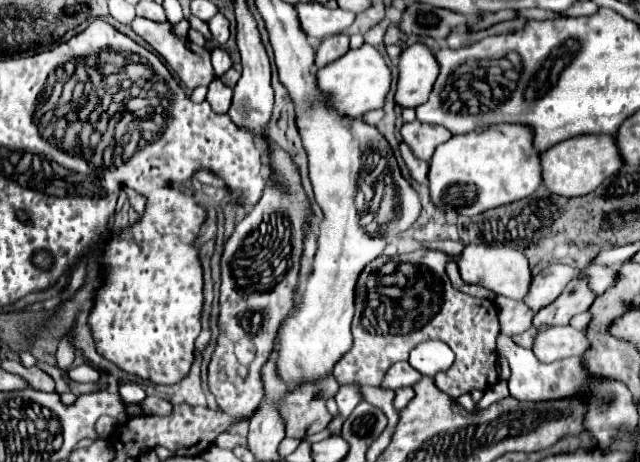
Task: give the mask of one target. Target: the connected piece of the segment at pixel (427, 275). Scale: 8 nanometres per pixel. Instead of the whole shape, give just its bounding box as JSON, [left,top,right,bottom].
[334,250,498,398]

